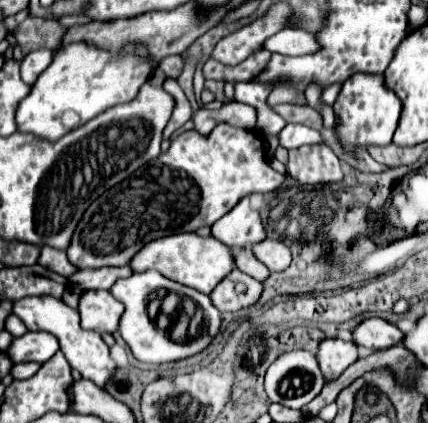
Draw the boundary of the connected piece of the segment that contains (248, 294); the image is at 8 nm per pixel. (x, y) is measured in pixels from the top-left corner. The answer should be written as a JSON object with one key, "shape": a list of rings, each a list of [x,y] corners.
{"shape":[[[232,269],[210,293],[212,305],[220,311],[240,311],[258,301],[262,293],[262,283],[242,273],[240,269]]]}

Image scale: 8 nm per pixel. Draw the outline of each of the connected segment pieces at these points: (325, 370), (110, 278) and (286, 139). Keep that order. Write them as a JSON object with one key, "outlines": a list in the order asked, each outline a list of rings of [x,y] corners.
{"outlines":[[[[322,339],[316,353],[320,371],[324,375],[324,381],[334,381],[342,375],[342,371],[358,361],[358,349],[352,341],[342,339]]],[[[102,267],[102,269],[78,269],[68,277],[70,285],[78,289],[110,289],[116,279],[128,277],[128,267]]],[[[286,125],[282,131],[280,131],[280,145],[284,149],[296,149],[296,147],[302,147],[302,145],[316,145],[316,143],[324,143],[324,139],[320,137],[318,131],[314,129],[308,129],[304,125]]]]}

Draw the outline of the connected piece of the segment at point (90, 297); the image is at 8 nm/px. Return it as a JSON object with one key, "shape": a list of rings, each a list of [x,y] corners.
{"shape":[[[82,291],[78,313],[84,329],[98,333],[114,333],[120,323],[124,305],[110,291]]]}

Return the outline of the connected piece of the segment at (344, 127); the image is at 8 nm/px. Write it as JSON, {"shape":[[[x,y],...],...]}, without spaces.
{"shape":[[[356,73],[356,77],[348,77],[344,81],[342,91],[334,103],[334,111],[340,117],[342,125],[336,127],[340,141],[350,151],[352,147],[368,147],[368,145],[388,145],[396,131],[402,101],[386,87],[382,75],[374,73]]]}

